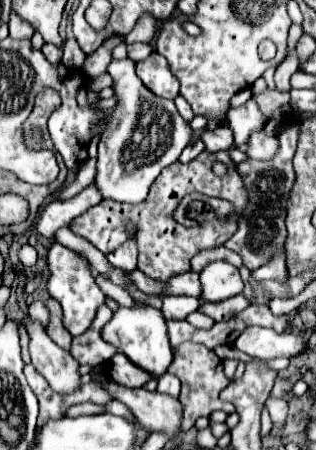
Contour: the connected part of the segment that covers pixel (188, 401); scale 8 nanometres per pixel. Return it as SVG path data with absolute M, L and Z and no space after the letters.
M180 345L174 351L174 361L168 369L168 373L176 375L182 381L182 393L180 393L180 403L182 403L182 431L188 431L194 427L194 421L198 417L208 417L212 411L222 409L227 414L236 411L235 406L231 403L220 401L220 391L230 383L224 375L224 367L222 367L222 359L206 349L204 345Z

